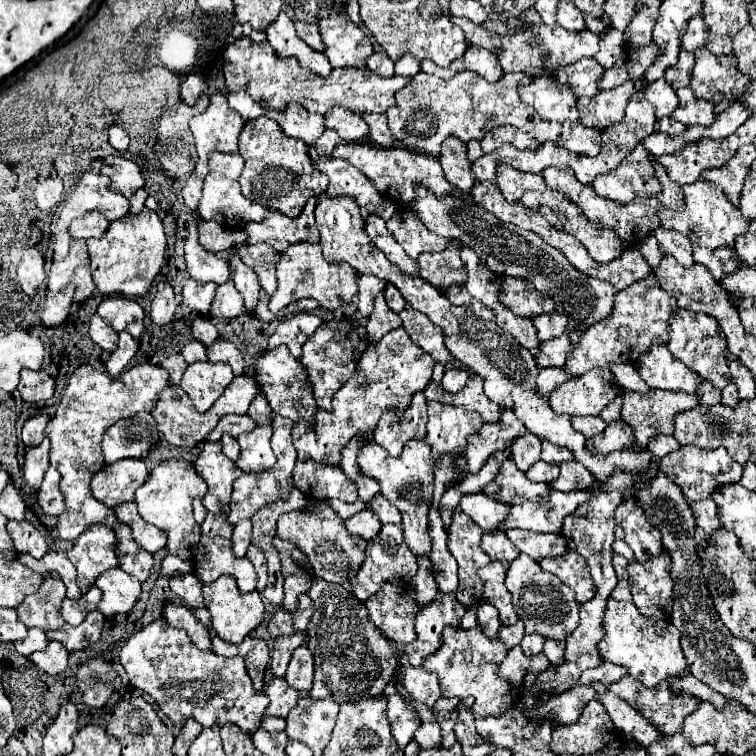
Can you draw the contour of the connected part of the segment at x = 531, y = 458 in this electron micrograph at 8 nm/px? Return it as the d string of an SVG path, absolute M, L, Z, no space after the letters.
M531 433L521 435L513 445L513 461L523 473L539 459L539 453L541 453L541 441L537 441L537 437L533 437Z

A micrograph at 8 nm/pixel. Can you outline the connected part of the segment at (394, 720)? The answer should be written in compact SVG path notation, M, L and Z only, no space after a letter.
M393 693L387 699L389 699L387 717L391 723L391 735L399 747L405 747L413 739L415 729L419 727L417 713L409 705L409 701L405 701L405 697L401 697L399 693Z

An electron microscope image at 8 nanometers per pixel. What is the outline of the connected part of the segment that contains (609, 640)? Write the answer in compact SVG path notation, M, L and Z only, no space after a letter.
M613 555L613 567L619 581L607 599L607 609L605 609L605 619L603 619L605 635L597 643L597 649L603 661L611 661L625 667L631 677L641 681L645 687L653 687L669 679L671 675L677 675L679 671L687 669L687 663L679 645L681 633L677 633L677 629L673 627L669 619L655 619L655 617L645 617L639 613L639 609L635 607L631 599L625 557Z

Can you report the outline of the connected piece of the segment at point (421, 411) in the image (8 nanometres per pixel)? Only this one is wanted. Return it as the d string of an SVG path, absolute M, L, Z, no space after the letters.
M415 393L409 409L403 413L403 417L393 417L393 413L385 413L381 421L375 427L375 443L381 445L391 457L397 457L403 449L403 445L413 437L425 437L425 425L427 425L427 405L425 395Z

